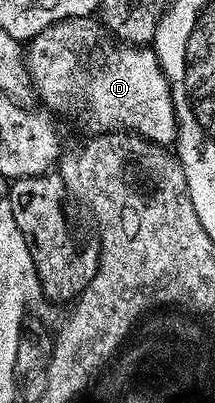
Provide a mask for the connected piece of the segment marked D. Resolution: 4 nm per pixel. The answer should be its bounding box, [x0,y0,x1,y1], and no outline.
[25,17,178,144]

